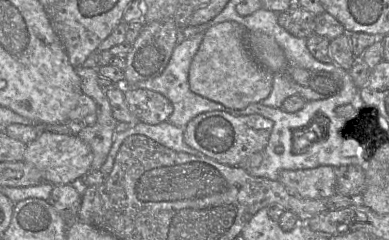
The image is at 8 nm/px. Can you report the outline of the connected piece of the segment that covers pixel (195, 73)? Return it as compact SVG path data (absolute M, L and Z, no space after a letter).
M225 21L205 31L189 69L192 92L227 108L243 109L259 103L272 90L273 73L261 66L247 47L247 31L235 21Z

